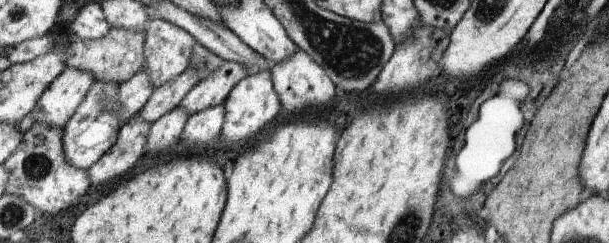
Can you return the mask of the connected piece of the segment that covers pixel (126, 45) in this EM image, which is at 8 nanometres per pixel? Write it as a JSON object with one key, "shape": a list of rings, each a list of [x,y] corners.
{"shape":[[[111,27],[104,38],[84,40],[76,37],[76,40],[71,42],[73,46],[69,51],[67,66],[92,71],[97,81],[115,82],[122,85],[144,68],[147,61],[146,41],[147,28],[133,31],[127,28]]]}

